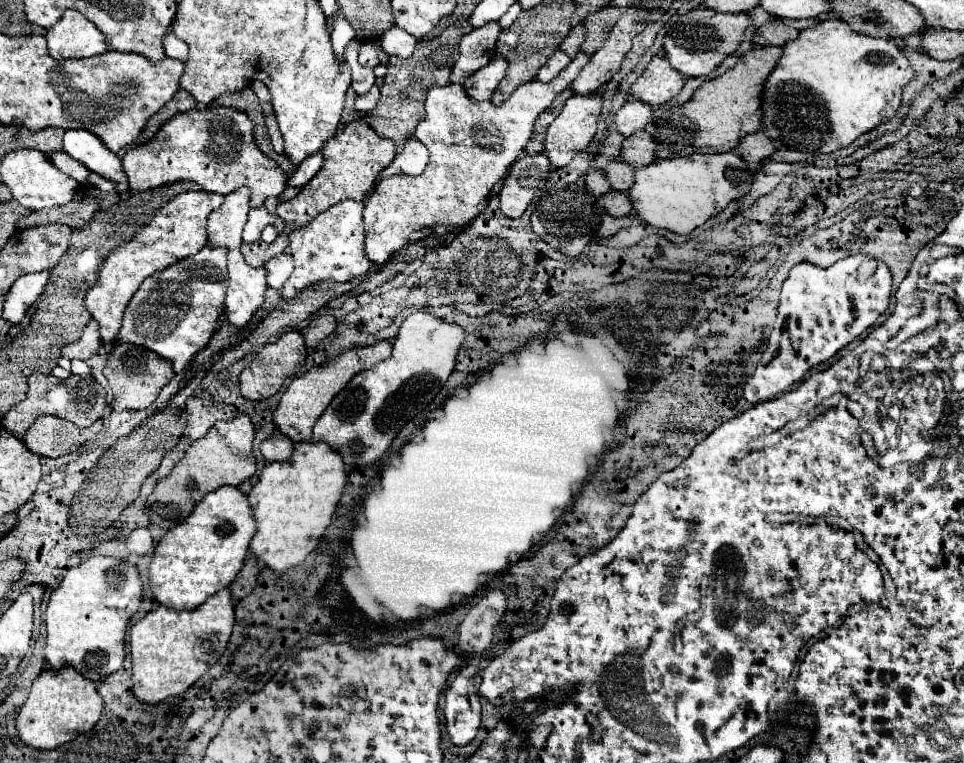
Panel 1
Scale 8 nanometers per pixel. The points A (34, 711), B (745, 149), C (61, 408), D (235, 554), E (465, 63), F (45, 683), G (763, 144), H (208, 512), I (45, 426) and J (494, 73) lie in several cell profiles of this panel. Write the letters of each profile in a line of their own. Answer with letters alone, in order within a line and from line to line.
A F
B G
C
D H
E
I
J

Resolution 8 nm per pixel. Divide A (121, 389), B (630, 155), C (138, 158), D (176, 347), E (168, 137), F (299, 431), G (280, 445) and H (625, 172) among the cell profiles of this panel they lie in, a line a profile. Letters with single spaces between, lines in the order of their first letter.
A
B
C E
D
F
G
H

